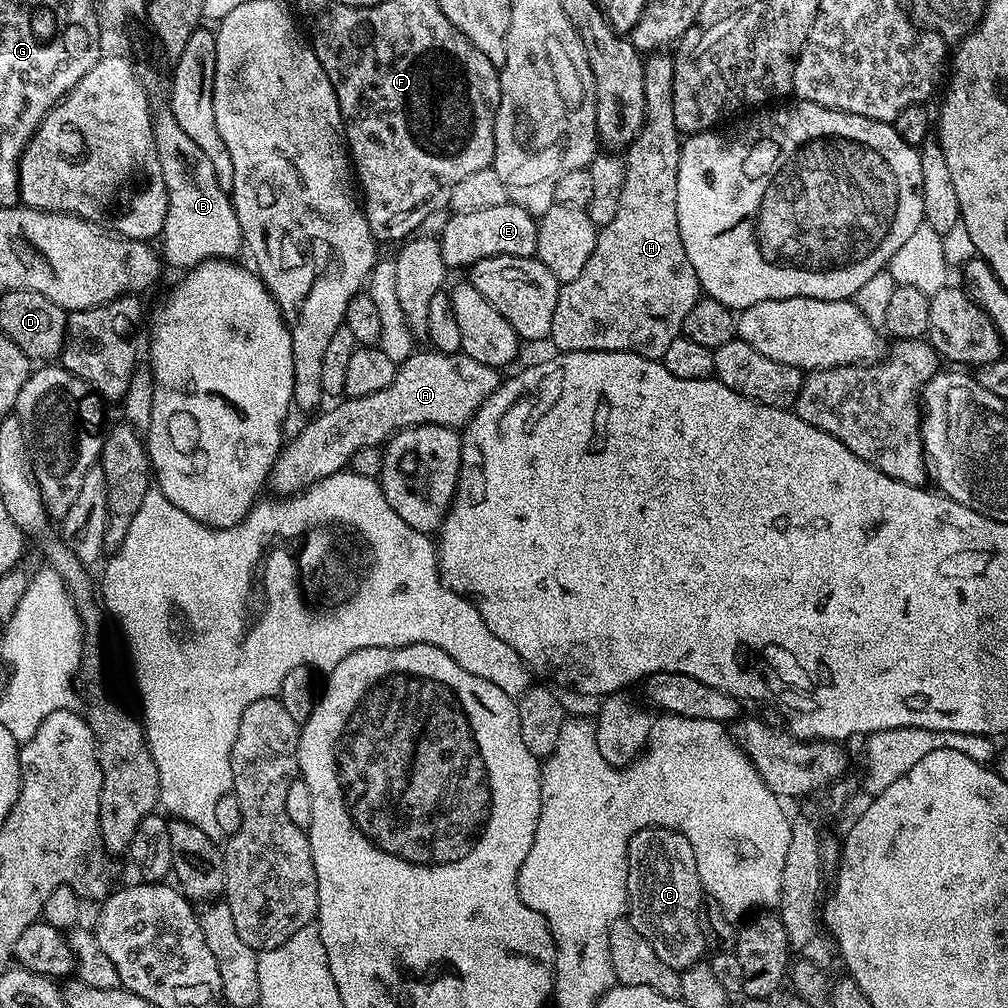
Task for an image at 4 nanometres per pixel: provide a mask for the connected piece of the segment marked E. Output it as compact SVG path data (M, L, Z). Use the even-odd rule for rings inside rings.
M511 202L502 206L490 206L486 210L474 210L471 214L452 212L438 241L443 267L448 270L467 270L482 258L495 256L535 257L538 246L538 220L526 210L522 210L522 206Z

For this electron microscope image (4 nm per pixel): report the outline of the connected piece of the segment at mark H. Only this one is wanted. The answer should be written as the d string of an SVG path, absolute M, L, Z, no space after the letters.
M667 51L651 53L644 60L644 85L644 125L623 157L626 182L622 186L618 214L597 231L596 249L586 266L582 266L582 274L569 284L560 285L550 337L557 353L633 352L647 360L663 361L670 342L681 335L686 314L702 298L698 274L694 274L694 266L686 258L686 246L682 246L682 234L678 230L678 158L682 134L674 122L674 59Z

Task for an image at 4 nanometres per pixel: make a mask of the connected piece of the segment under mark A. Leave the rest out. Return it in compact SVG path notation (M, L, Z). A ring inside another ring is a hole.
M416 350L406 357L386 390L341 399L333 403L336 405L329 412L321 411L312 418L317 420L310 421L293 440L291 437L281 447L280 456L272 467L270 488L276 491L273 493L287 498L322 478L343 472L356 451L366 446L380 448L403 428L437 424L463 429L482 402L486 402L502 383L501 373L482 362L474 362L465 352L427 351Z

